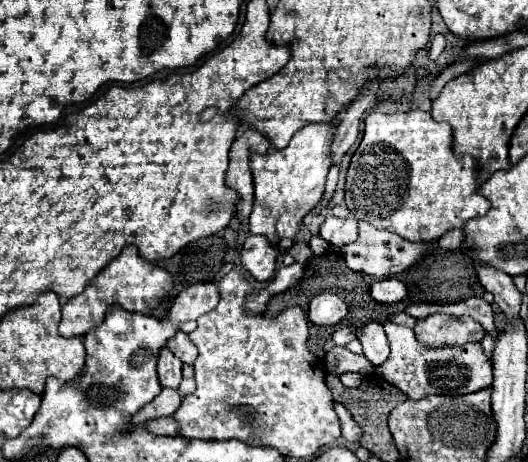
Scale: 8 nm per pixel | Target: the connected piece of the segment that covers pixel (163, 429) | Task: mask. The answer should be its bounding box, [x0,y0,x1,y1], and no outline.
[146,416,178,436]

